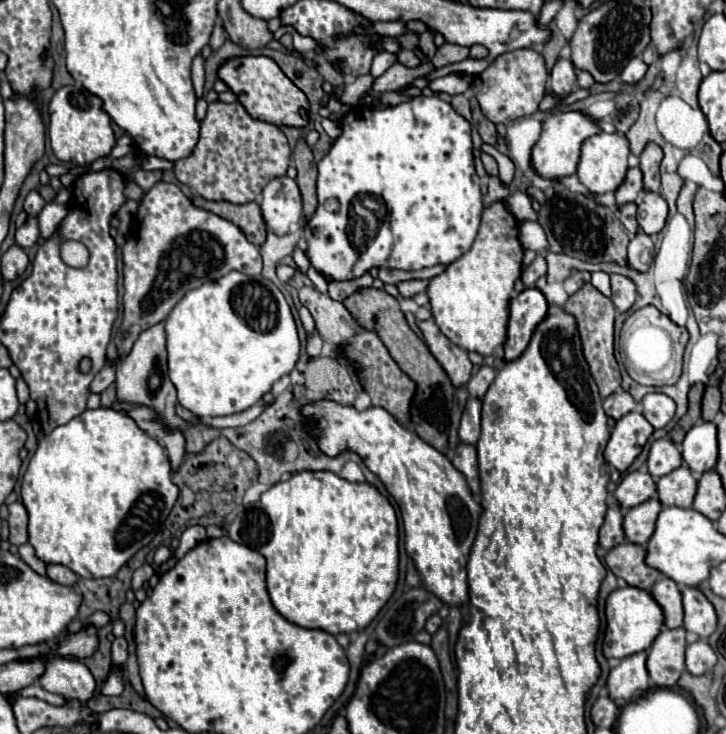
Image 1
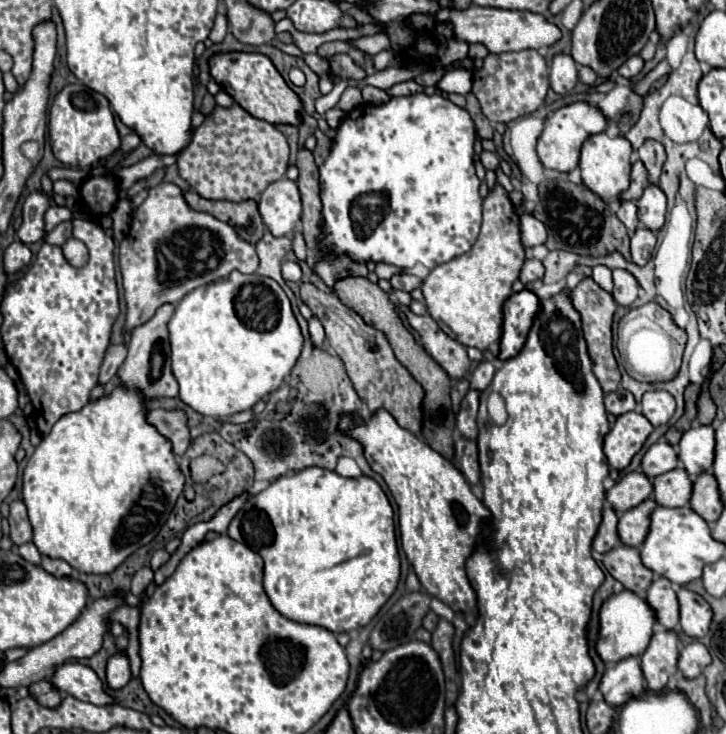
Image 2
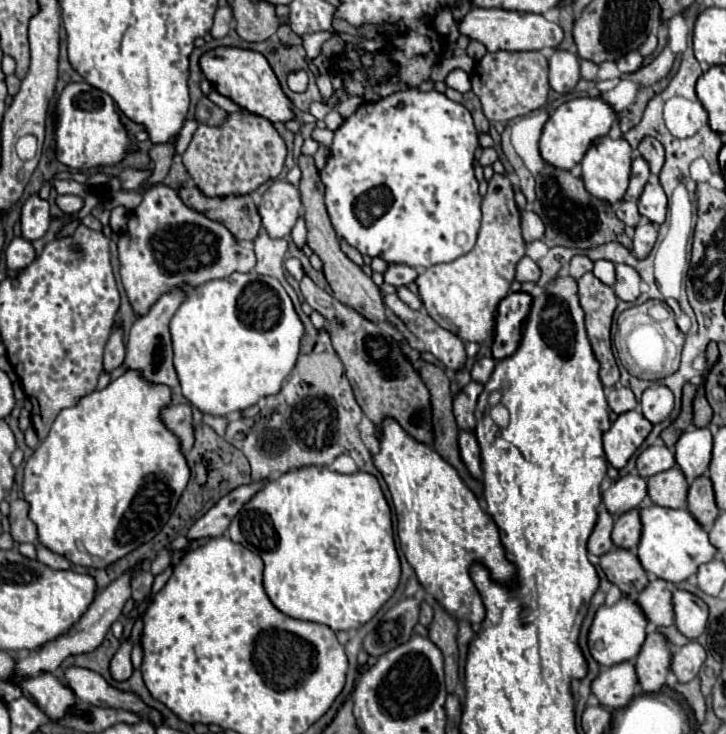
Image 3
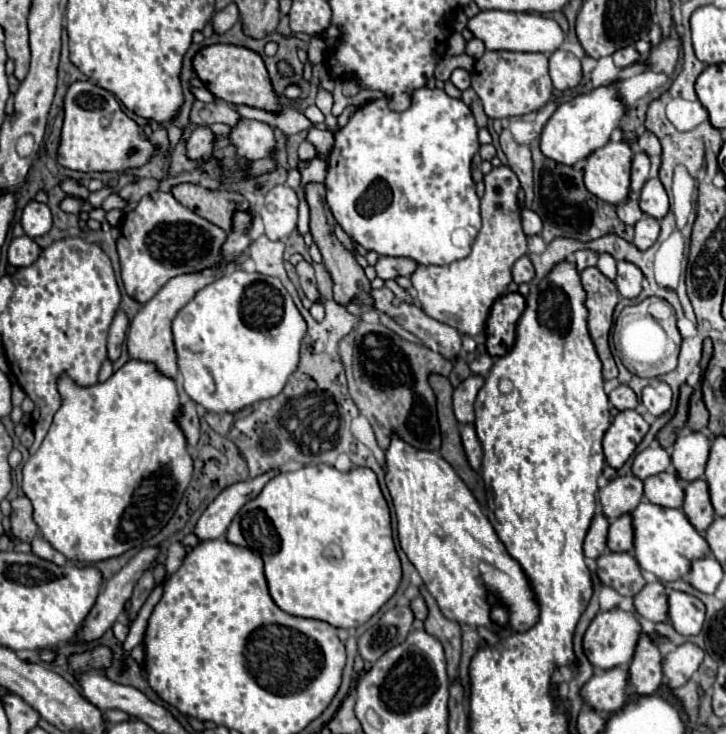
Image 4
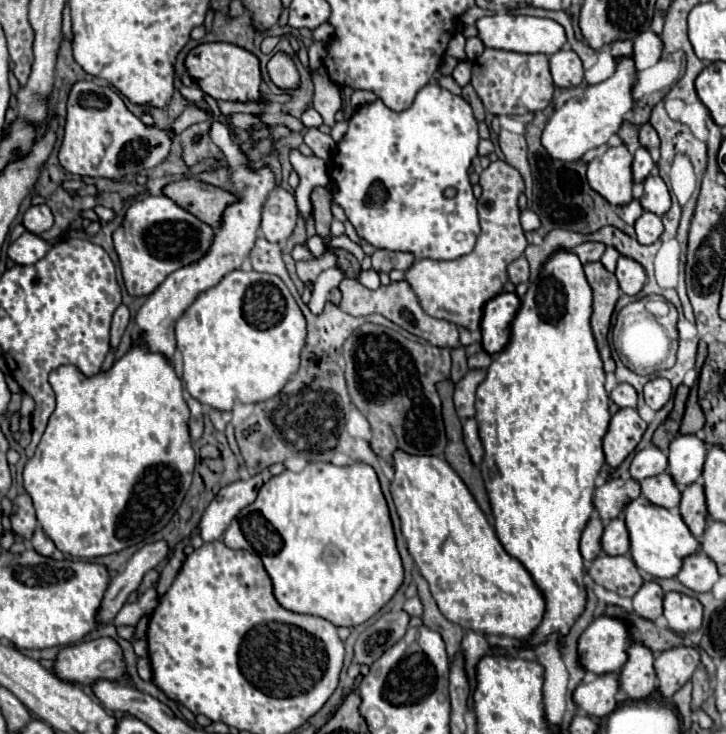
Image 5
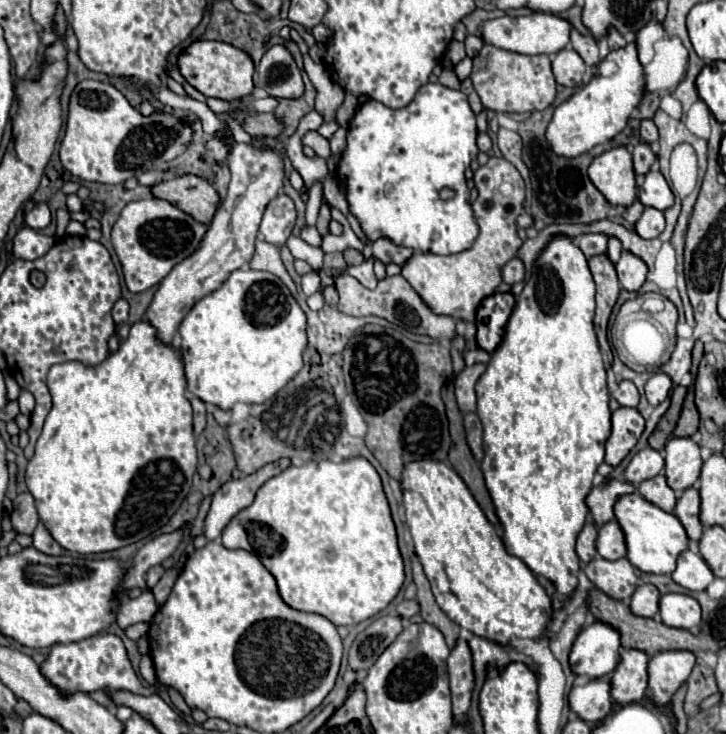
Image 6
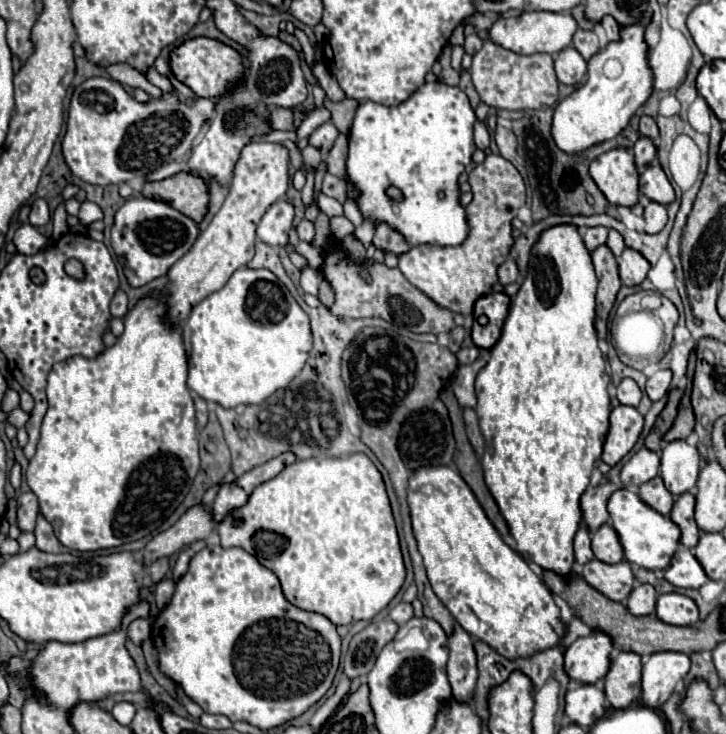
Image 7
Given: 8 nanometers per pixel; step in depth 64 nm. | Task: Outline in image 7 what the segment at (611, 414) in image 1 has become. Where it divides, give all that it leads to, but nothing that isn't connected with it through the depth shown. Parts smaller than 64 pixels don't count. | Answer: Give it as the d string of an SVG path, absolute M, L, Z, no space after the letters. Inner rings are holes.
M624 378L620 384L618 384L618 392L616 392L620 404L626 404L626 406L638 406L640 398L642 398L642 392L638 388L638 384L630 378Z

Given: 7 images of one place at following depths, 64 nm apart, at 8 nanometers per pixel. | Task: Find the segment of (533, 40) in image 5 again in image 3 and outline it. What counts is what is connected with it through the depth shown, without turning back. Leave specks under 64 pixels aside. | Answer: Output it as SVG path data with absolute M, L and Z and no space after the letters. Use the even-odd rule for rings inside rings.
M474 6L458 24L460 34L468 36L470 40L482 42L488 52L498 50L542 50L542 48L556 48L562 42L562 28L556 22L548 22L542 14L532 12L510 12L500 8L478 8Z

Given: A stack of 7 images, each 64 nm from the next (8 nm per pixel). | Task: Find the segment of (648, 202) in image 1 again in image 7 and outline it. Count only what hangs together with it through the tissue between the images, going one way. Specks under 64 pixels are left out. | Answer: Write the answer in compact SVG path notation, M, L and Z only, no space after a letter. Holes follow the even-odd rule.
M648 166L642 170L640 196L644 196L650 202L662 202L662 206L668 206L670 202L674 202L674 188L670 186L660 166Z

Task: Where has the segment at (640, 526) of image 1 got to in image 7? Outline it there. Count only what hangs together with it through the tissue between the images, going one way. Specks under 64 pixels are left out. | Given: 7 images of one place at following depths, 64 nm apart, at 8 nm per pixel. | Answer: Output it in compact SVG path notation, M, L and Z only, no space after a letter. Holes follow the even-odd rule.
M610 524L600 526L592 534L592 550L594 550L594 556L606 564L616 564L616 562L622 562L624 558L620 538Z

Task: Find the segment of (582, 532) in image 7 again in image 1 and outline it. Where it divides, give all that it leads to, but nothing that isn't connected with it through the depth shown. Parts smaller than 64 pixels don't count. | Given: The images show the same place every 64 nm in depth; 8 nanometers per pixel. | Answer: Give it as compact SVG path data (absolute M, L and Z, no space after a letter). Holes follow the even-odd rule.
M610 502L604 524L600 528L600 542L598 544L602 548L610 550L610 548L614 548L626 540L626 534L622 530L622 518L624 518L622 508L616 502Z

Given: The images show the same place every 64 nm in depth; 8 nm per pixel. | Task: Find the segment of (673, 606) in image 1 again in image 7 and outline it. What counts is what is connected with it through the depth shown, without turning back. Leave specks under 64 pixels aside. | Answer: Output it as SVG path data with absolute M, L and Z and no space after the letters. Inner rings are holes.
M638 584L630 598L628 598L628 610L634 614L634 616L650 616L654 614L654 606L656 606L656 590L654 586L650 584Z

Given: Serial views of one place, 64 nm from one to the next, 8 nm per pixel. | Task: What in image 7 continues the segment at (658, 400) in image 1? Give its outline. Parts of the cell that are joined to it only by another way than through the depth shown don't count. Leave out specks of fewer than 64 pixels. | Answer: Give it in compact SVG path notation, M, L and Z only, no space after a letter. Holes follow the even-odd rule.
M660 368L652 378L648 378L646 382L646 394L652 402L660 400L662 396L668 394L670 390L670 380L672 380L672 372L668 368Z

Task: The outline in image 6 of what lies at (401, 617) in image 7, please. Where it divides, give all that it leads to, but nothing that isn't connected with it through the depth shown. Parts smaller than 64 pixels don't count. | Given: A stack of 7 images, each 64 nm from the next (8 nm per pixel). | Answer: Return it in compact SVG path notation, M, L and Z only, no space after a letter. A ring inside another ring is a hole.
M404 600L402 604L398 604L398 614L404 618L404 620L410 620L414 614L420 612L420 604L416 600Z

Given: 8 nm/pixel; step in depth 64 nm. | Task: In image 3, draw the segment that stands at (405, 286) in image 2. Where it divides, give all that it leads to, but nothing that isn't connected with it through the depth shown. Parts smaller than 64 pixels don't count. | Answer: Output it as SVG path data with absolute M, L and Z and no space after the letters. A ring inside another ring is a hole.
M390 264L390 268L384 274L384 280L392 286L408 286L418 278L416 270L410 266L398 266L398 264Z

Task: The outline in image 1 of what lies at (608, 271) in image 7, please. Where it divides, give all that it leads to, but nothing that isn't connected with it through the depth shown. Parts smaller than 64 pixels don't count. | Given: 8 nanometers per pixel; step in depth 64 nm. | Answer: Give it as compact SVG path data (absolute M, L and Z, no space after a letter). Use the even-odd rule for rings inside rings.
M584 284L580 292L570 296L564 310L576 318L576 326L578 326L580 340L582 340L582 352L584 352L584 358L590 366L590 374L592 374L594 382L598 384L600 396L608 398L612 392L616 392L620 388L620 382L622 382L618 362L614 358L614 316L616 316L616 308L614 308L612 300L602 296L592 284Z

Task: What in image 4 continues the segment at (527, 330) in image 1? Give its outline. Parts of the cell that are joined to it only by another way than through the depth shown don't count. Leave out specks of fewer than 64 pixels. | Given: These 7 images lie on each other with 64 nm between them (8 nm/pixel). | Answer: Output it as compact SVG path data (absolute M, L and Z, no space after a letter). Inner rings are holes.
M518 292L500 296L494 302L486 324L486 334L488 334L486 346L492 358L500 358L512 350L516 338L516 324L524 308L526 308L526 300Z

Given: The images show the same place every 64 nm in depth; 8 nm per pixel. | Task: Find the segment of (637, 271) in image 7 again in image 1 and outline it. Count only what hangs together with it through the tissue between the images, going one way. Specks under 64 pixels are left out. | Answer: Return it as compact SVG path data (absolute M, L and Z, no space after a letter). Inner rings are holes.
M612 274L610 276L610 284L612 284L612 296L610 296L610 300L614 302L616 310L618 312L630 310L630 306L636 300L636 288L634 288L632 280L628 280L626 276Z

